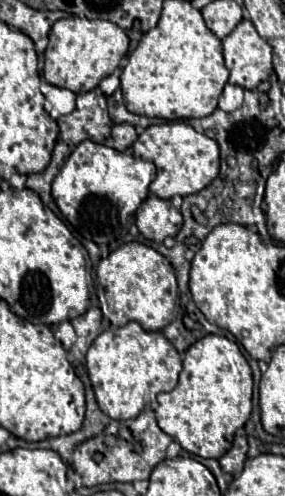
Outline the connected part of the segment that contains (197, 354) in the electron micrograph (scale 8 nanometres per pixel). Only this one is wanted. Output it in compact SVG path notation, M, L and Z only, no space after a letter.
M206 335L184 353L184 369L178 385L158 395L158 427L188 453L220 459L230 449L236 431L250 419L252 387L250 365L236 341L224 335Z

